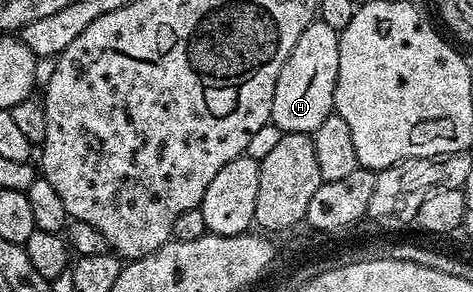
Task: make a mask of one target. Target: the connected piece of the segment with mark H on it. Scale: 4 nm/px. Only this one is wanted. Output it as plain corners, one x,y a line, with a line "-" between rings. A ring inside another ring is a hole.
321,19
311,21
304,31
300,31
300,39
296,39
296,47
292,47
288,59
284,59
284,67
280,67
280,79
276,79
269,124
283,133
312,135
316,127
320,127
320,123
324,123
324,119
334,112
336,75
340,67
339,36

